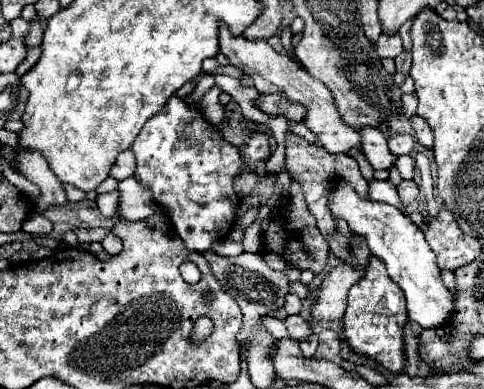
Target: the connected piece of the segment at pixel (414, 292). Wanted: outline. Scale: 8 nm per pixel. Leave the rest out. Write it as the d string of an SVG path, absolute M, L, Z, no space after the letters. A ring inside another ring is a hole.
M333 177L327 183L327 193L331 215L335 215L337 221L345 221L353 233L365 235L371 253L387 265L389 277L403 289L407 297L409 321L419 323L423 329L441 327L455 311L453 295L441 283L435 253L427 245L423 231L401 209L395 209L387 203L371 201L369 197L359 197L351 183L347 183L343 177Z

